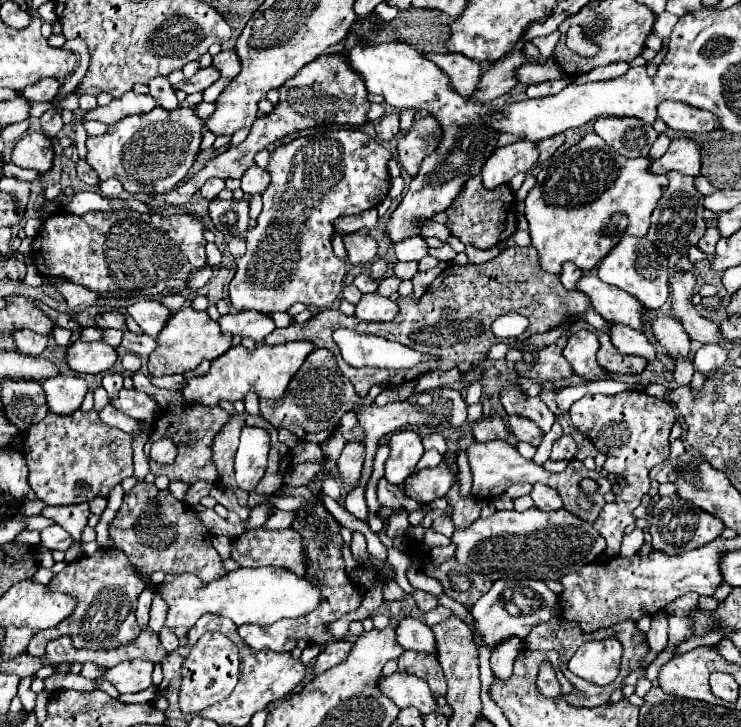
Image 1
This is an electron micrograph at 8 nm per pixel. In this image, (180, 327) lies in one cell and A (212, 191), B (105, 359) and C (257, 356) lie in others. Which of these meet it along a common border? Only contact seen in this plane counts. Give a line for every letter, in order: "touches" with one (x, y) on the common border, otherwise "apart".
A: apart
B: apart
C: touches (222, 354)

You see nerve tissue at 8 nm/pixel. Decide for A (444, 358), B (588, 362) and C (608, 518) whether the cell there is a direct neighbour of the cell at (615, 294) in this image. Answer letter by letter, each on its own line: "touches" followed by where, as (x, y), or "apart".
A: touches (585, 295)
B: apart
C: apart

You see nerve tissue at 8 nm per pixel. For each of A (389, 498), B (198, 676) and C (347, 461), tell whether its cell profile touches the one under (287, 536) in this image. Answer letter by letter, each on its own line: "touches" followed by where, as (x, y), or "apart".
A: apart
B: apart
C: apart

